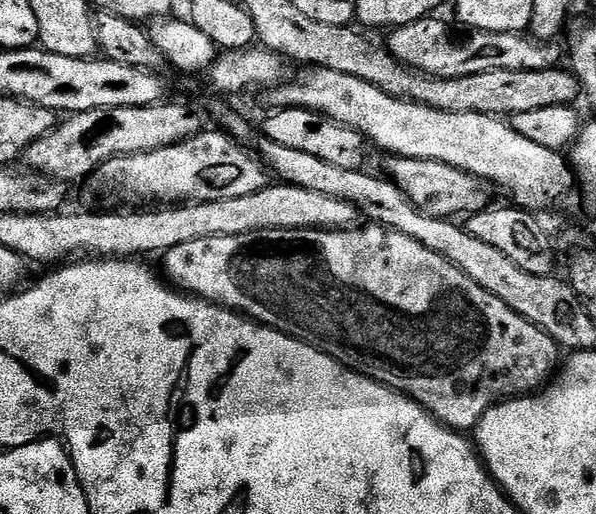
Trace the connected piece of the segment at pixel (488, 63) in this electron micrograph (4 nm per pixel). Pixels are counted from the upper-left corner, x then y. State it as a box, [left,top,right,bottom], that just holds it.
[388,17,564,79]

